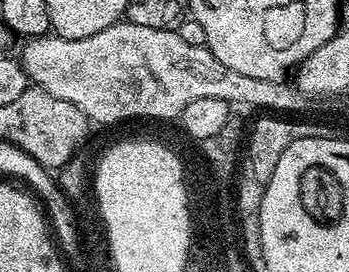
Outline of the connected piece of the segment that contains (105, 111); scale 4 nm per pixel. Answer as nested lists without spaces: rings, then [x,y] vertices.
[[[123,20],[104,28],[104,32],[96,32],[96,36],[84,36],[84,40],[68,40],[57,36],[47,36],[45,38],[27,38],[21,43],[22,54],[20,61],[26,70],[26,77],[33,85],[39,86],[44,92],[52,92],[52,96],[60,96],[60,100],[68,100],[68,104],[76,104],[80,112],[91,123],[99,122],[102,126],[110,126],[113,122],[122,122],[125,118],[174,118],[177,119],[192,104],[192,100],[224,100],[232,106],[240,104],[242,106],[252,106],[254,108],[264,108],[266,112],[275,112],[278,114],[292,114],[298,106],[300,95],[297,89],[288,82],[282,80],[268,81],[259,80],[252,76],[241,75],[232,68],[226,67],[216,56],[212,56],[209,48],[197,46],[196,44],[187,44],[185,40],[180,40],[177,30],[157,30],[156,28],[144,28],[144,24],[132,24],[129,20]]]

